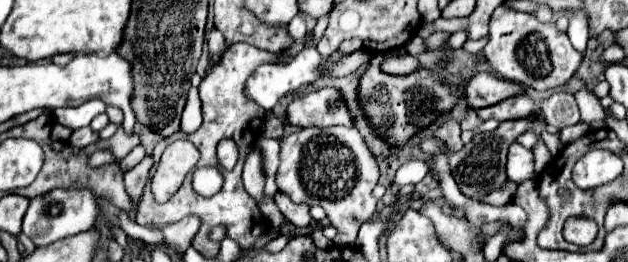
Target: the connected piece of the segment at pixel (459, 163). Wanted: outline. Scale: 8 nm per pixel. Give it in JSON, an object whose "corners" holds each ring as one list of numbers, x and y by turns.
{"corners":[[542,115,532,117,532,119,516,119,516,121,504,121,500,123,500,127,496,131,488,131,488,133,478,133,472,137,472,141,468,145,464,145,458,153,450,155,450,171,460,187,460,191,466,197,476,197,482,199,484,195,492,193,494,189,504,187,504,183,508,181,506,177,506,151,512,145,512,141,516,141,516,137,524,131,536,131,540,133,544,129,544,119]]}

